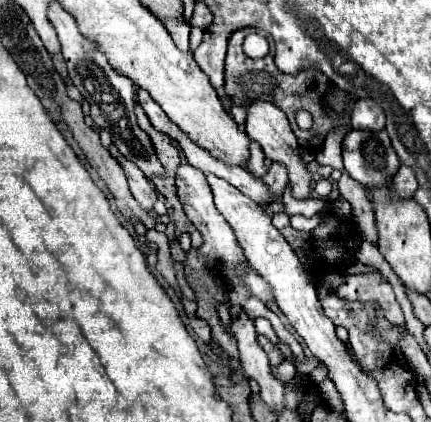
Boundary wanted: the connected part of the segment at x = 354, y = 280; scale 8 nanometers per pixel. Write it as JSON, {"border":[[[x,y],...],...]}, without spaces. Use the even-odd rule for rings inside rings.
{"border":[[[367,270],[363,274],[353,274],[343,280],[343,284],[337,288],[337,296],[345,300],[375,300],[385,308],[385,316],[395,326],[405,326],[405,318],[401,312],[401,306],[395,300],[393,288],[389,282],[383,280],[383,276],[377,270]]]}

